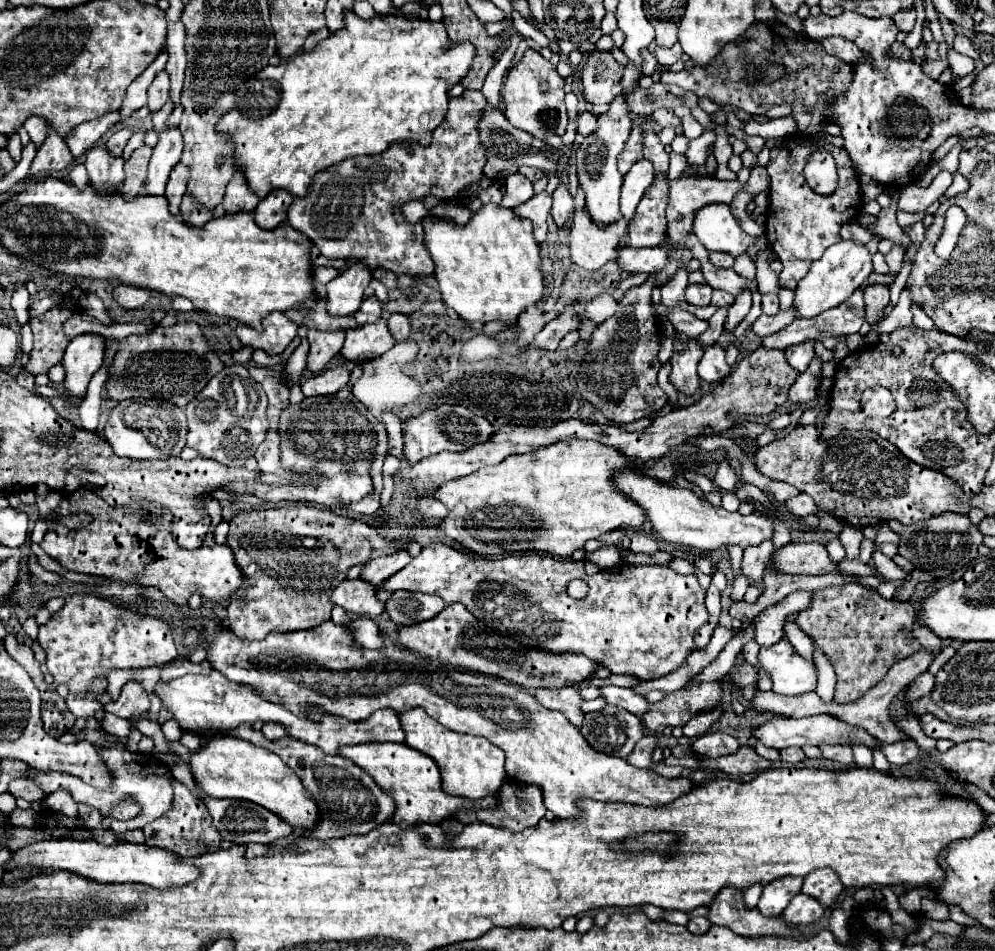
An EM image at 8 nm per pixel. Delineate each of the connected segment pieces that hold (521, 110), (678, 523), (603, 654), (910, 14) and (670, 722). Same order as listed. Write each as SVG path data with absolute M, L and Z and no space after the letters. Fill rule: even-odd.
M528 49L522 61L506 75L502 89L504 115L514 127L530 133L532 137L544 139L548 135L564 135L568 127L564 95L564 77L560 77L556 67L546 61L538 51Z
M626 469L618 473L616 477L618 487L622 493L626 493L630 499L634 499L640 507L646 509L646 517L652 523L652 529L656 531L658 539L678 543L678 545L690 545L700 551L714 551L720 545L740 545L742 549L760 545L766 539L772 539L774 525L770 519L760 515L740 515L740 513L728 513L722 507L710 505L704 497L696 495L690 489L658 483L650 477L644 477L640 471L634 473L634 469Z
M430 543L430 545L424 545L420 555L414 557L404 569L400 569L398 573L394 573L394 577L390 577L388 581L382 583L382 587L376 587L376 589L388 589L388 591L398 591L398 589L406 589L406 591L414 591L414 593L428 593L428 595L438 595L442 597L442 601L446 605L452 605L452 603L462 603L474 617L478 617L480 621L484 621L486 625L490 625L492 629L498 629L500 633L506 633L508 637L512 639L518 639L520 643L524 643L526 647L540 647L542 651L550 651L550 653L584 653L586 657L590 657L592 661L600 663L602 667L610 669L614 675L634 675L634 677L640 677L640 679L656 679L656 677L662 677L670 671L674 671L676 667L680 667L688 653L694 651L694 635L696 631L702 627L702 621L708 619L708 611L706 611L706 605L704 605L704 597L706 597L706 591L700 587L698 579L694 575L680 575L668 567L662 567L662 565L616 565L608 571L598 571L596 575L586 575L585 562L584 561L570 561L570 559L556 559L556 557L550 557L550 555L540 555L540 553L530 553L530 555L508 555L504 559L470 559L466 557L462 551L458 549L452 549L448 545L442 545L442 543ZM570 579L586 579L586 583L590 585L590 593L578 601L578 599L572 599L568 597L566 593L566 585Z
M898 11L898 15L894 15L892 19L894 19L894 23L898 25L900 31L910 33L914 23L916 23L916 11Z
M720 681L690 685L654 703L648 717L642 717L642 721L648 731L660 735L666 727L686 725L686 721L694 717L694 713L702 713L702 709L714 709L718 701L722 701Z

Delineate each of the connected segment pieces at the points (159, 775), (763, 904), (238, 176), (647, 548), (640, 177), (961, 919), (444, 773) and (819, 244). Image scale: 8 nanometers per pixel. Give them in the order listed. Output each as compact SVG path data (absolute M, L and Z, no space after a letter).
M122 745L100 747L98 753L102 753L102 761L106 761L106 765L110 765L110 773L114 777L114 785L110 789L94 789L94 787L86 785L84 781L70 777L68 773L38 773L36 769L30 769L30 767L26 773L30 779L34 779L38 783L44 797L48 797L54 791L68 791L76 803L86 803L86 805L98 809L102 813L102 817L110 815L110 807L114 803L122 801L124 797L134 797L138 801L138 805L142 807L142 813L132 821L112 821L110 827L116 833L126 833L132 829L144 829L144 825L152 823L154 819L158 819L160 815L164 815L170 809L170 805L172 805L172 773L154 755L130 753Z
M782 877L764 887L762 897L758 901L758 911L764 917L780 915L790 899L801 892L804 879L802 877Z
M234 171L234 177L228 183L228 189L226 189L226 195L222 201L222 207L226 209L226 213L234 215L234 213L242 213L242 211L254 211L258 203L260 203L260 199L248 189L242 173Z
M638 533L636 537L632 537L632 545L630 547L636 553L654 553L654 551L658 551L656 541L652 537L648 537L646 533Z
M640 159L638 163L634 163L632 169L626 173L624 185L622 185L622 197L620 197L620 209L624 213L624 219L628 221L632 219L636 205L640 203L652 179L654 179L654 169L652 169L652 163L646 159Z
M950 905L950 915L948 915L948 919L950 921L954 921L954 923L958 923L958 925L978 925L972 917L968 917L960 907L956 907L956 905Z
M412 709L408 713L402 713L400 723L406 733L406 745L414 747L416 751L436 761L440 769L442 785L446 785L450 795L466 797L466 799L482 799L496 793L500 785L508 781L504 769L504 753L490 741L482 737L448 731L446 727L438 725L438 721L434 721L424 709Z
M794 137L776 144L774 139L766 141L770 149L770 161L766 170L770 177L770 211L766 215L766 239L774 255L782 261L784 269L778 275L782 289L796 289L796 283L808 273L812 261L822 257L822 253L840 241L840 227L860 215L862 199L860 199L860 181L856 171L852 169L852 161L844 149L838 149L834 145L824 145L826 151L830 151L838 163L838 189L832 195L818 195L810 189L810 185L804 179L804 165L808 157L820 149L816 143L810 143L808 139Z

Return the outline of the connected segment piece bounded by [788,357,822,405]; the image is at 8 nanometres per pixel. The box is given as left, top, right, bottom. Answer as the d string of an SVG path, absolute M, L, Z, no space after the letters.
M818 357L812 359L810 367L796 379L796 383L788 391L788 401L796 405L808 405L816 401L816 377L822 375L822 361Z

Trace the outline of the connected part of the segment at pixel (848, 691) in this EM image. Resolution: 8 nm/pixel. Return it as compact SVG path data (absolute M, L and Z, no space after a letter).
M848 583L812 591L810 609L796 615L796 625L810 635L832 661L838 675L834 701L850 703L878 685L896 661L922 649L912 635L914 617L916 609L912 603L886 601L874 589L866 589L860 583Z

